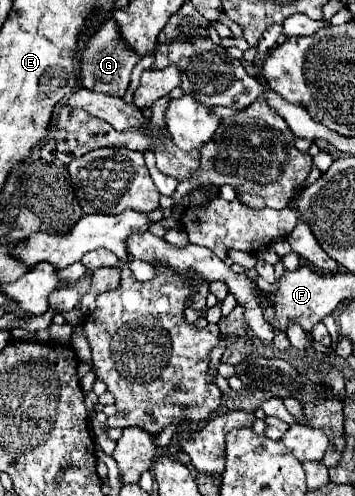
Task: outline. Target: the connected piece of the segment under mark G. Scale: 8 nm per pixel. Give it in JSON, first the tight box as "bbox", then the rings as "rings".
{"bbox":[81,20,139,96],"rings":[[[107,20],[87,42],[87,48],[81,60],[81,84],[89,90],[103,92],[107,96],[123,96],[129,86],[131,70],[137,62],[139,62],[139,56],[133,50],[129,50],[127,44],[121,40],[117,24],[113,20]]]}

